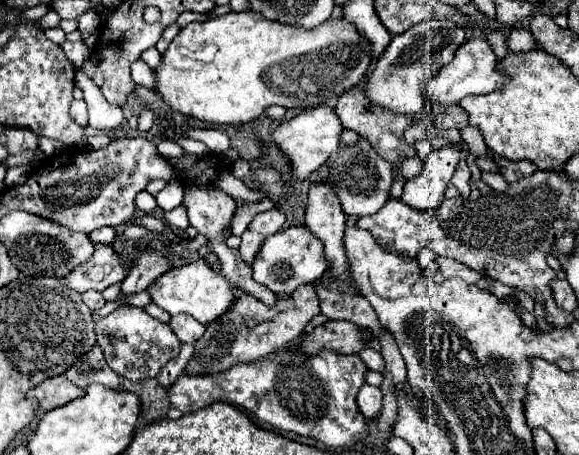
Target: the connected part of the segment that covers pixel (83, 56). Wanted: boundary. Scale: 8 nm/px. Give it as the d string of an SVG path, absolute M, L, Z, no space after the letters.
M66 41L66 43L62 43L62 49L64 49L66 57L74 63L76 69L80 69L90 59L90 55L92 55L92 51L86 47L84 41L76 41L76 43Z

